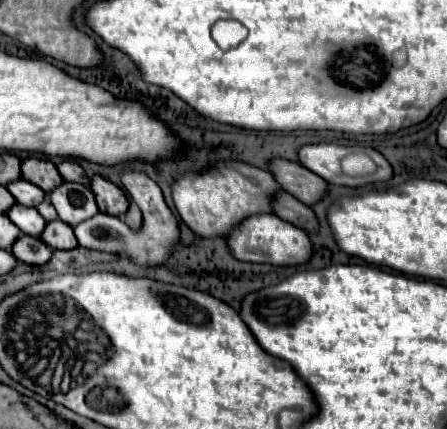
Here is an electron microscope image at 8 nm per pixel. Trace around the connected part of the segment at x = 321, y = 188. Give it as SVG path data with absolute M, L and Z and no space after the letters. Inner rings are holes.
M275 159L271 163L271 173L285 191L301 199L305 205L315 205L327 195L327 181L293 161Z

